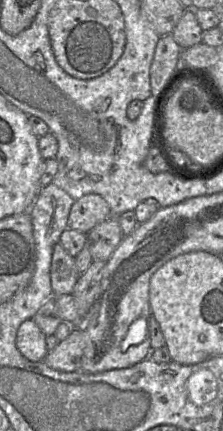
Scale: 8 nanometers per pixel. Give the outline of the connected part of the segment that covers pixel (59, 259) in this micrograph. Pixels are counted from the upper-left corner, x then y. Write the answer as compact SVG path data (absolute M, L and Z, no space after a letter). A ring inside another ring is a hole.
M58 242L53 249L50 279L53 296L71 294L80 277L75 258Z

